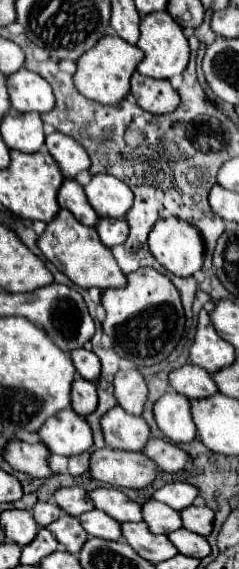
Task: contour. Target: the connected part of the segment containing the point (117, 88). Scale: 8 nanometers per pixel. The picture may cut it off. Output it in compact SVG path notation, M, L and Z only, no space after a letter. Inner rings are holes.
M104 36L92 50L82 54L80 60L76 62L78 70L74 74L74 84L78 92L90 100L96 100L106 106L120 104L124 96L130 92L130 76L134 74L142 58L144 58L144 52L138 46L132 46L118 36Z

